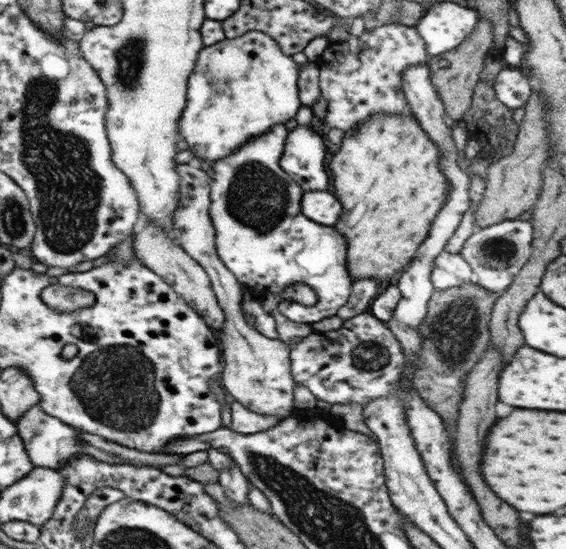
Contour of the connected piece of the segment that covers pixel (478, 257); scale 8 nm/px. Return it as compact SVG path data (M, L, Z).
M520 218L504 220L502 223L476 229L459 252L471 265L476 285L498 295L506 292L522 266L531 258L534 232L532 222Z

